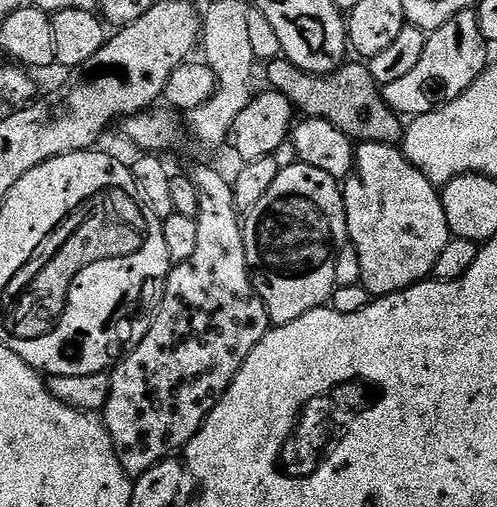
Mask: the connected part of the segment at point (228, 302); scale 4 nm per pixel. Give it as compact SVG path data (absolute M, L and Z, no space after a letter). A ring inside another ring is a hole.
M196 167L190 171L194 189L198 189L198 246L190 261L175 264L164 283L164 296L152 319L146 337L131 348L111 368L110 397L102 418L110 433L110 441L118 453L118 461L128 476L146 473L155 463L183 452L185 445L198 433L208 414L232 384L238 369L254 353L254 345L270 330L266 305L252 287L252 276L246 261L244 228L236 210L232 183L212 167Z

